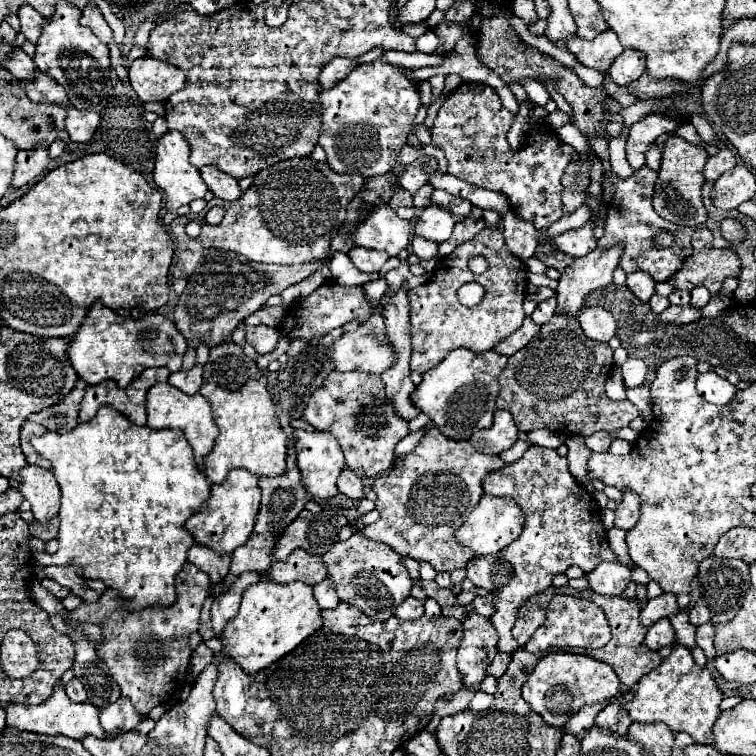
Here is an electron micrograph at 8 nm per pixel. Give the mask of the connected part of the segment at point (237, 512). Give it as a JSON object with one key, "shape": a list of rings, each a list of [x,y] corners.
{"shape":[[[232,469],[220,485],[216,483],[210,485],[208,501],[202,505],[198,513],[190,517],[186,529],[192,533],[196,543],[216,549],[216,553],[232,553],[238,545],[244,545],[244,541],[248,541],[254,529],[258,507],[260,507],[258,477],[254,473],[248,473],[246,469]]]}

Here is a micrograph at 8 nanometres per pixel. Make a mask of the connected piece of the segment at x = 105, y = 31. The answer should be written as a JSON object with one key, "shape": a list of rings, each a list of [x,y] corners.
{"shape":[[[88,3],[84,7],[84,11],[80,15],[80,23],[84,27],[90,27],[96,33],[96,37],[100,37],[104,43],[110,43],[112,41],[112,29],[108,27],[108,23],[106,23],[106,19],[100,13],[100,9],[98,9],[96,3]]]}

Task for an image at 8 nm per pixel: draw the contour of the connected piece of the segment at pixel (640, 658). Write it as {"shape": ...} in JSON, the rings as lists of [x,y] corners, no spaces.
{"shape":[[[564,587],[564,593],[576,595],[576,597],[588,597],[588,599],[592,599],[598,607],[604,609],[604,613],[606,613],[606,617],[608,617],[608,621],[610,621],[610,627],[612,627],[612,639],[610,639],[602,649],[590,651],[590,655],[592,655],[594,659],[598,659],[598,661],[608,663],[608,665],[616,671],[618,679],[620,679],[628,689],[632,689],[632,687],[640,681],[642,675],[650,673],[652,669],[656,669],[656,667],[662,663],[660,655],[658,655],[656,651],[648,649],[646,643],[644,643],[644,637],[646,637],[646,631],[648,631],[648,629],[642,627],[640,621],[638,621],[640,609],[636,607],[636,599],[628,599],[628,597],[624,597],[624,595],[602,597],[602,595],[596,595],[594,591],[582,591],[582,593],[578,593],[578,591],[570,589],[570,587]]]}

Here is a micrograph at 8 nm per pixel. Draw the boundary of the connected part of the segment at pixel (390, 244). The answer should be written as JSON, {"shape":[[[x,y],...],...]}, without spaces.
{"shape":[[[382,205],[364,223],[358,223],[352,233],[354,245],[366,249],[382,249],[388,255],[396,257],[410,243],[410,221],[396,217],[396,213]]]}

